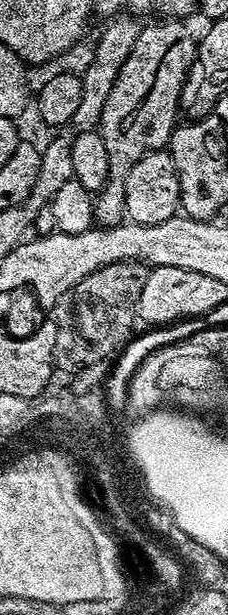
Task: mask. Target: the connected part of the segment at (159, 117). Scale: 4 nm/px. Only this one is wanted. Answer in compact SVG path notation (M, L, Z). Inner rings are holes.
M155 20L152 26L144 25L133 44L133 52L129 56L129 60L125 60L125 64L121 64L121 68L117 72L117 80L113 80L113 92L109 92L109 100L105 100L105 108L101 112L101 120L97 127L101 140L105 140L105 152L108 153L109 158L107 183L104 184L102 190L98 191L95 198L95 221L100 227L117 226L124 221L125 180L129 176L130 170L133 169L133 164L137 164L137 160L141 160L141 156L154 150L164 149L170 143L171 133L175 131L177 125L175 117L180 117L181 114L181 103L187 78L191 75L191 72L185 72L183 75L181 64L190 66L189 60L195 60L197 49L196 35L191 35L187 24L183 20ZM143 54L147 54L149 62L151 62L151 58L155 60L157 56L163 54L161 68L155 78L153 90L147 88L141 102L125 116L125 96L131 94L133 76L141 68ZM171 82L180 82L181 84L177 84L173 88Z

